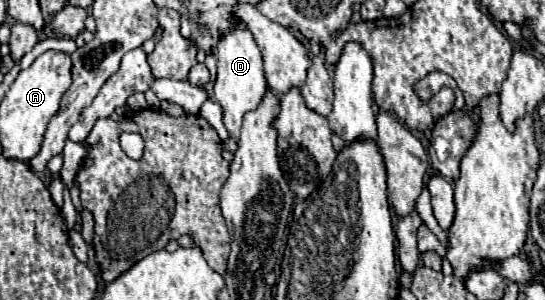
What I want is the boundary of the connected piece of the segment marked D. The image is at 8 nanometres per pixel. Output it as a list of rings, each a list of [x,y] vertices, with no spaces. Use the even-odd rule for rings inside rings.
[[[234,19],[232,31],[220,39],[216,59],[218,59],[218,79],[214,83],[214,101],[222,107],[222,121],[228,129],[230,137],[238,141],[244,113],[258,109],[266,95],[268,85],[264,79],[262,55],[260,55],[256,43],[252,41],[252,33],[248,33],[248,29],[244,29],[244,25]]]

